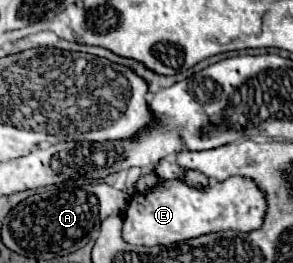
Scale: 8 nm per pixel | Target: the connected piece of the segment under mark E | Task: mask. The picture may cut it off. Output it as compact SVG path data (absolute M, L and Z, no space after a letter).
M231 177L227 181L211 181L205 189L195 189L179 179L161 181L147 193L131 197L123 215L123 239L131 245L171 245L205 233L237 229L253 231L263 225L265 195L251 179Z

